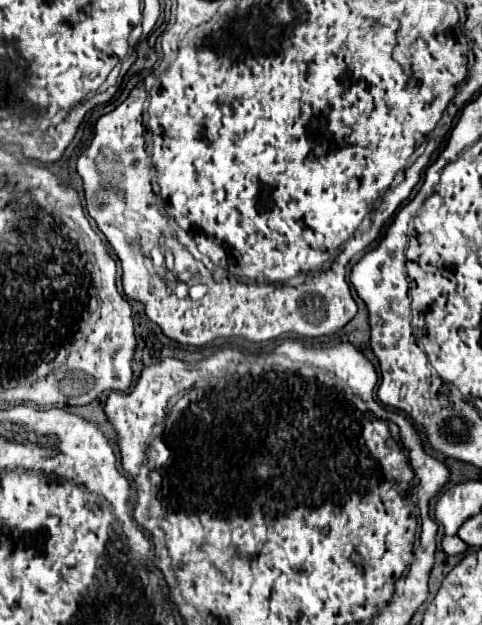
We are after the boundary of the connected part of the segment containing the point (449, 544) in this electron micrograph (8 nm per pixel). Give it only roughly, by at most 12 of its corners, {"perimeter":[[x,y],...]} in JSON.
{"perimeter":[[444,536],[442,550],[450,556],[466,552],[458,536]]}

